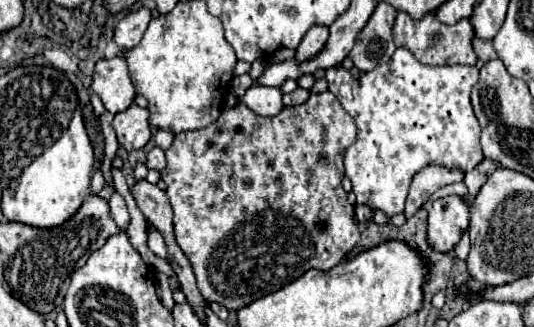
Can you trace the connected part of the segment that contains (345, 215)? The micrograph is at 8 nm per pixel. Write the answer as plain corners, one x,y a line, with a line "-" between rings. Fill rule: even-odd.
330,91
324,93
310,93
308,101
302,105
294,105
294,107
284,107
278,115
274,117
260,117
256,115
252,109
248,109
242,101
238,101
234,107
224,109
218,117
216,123
208,125
206,129
198,129
198,131
182,131
174,137
170,149
166,151
166,167
160,171
162,181
166,183
166,195
170,199
172,211
174,211
174,239
178,243
178,247
184,251
184,255
190,259
190,265
194,269
196,275
196,283
198,289
202,293
202,297
206,301
216,301
220,305
224,305
230,311
238,311
246,305
250,305
252,301
274,293
282,287
286,287
288,283
296,281
300,275
304,275
308,269
320,269
320,271
328,271
334,265
338,265
346,253
358,243
360,239
360,231
354,223
354,209
342,189
342,179
344,179
344,151
356,141
356,123
354,119
344,111
344,107
340,105
338,97

